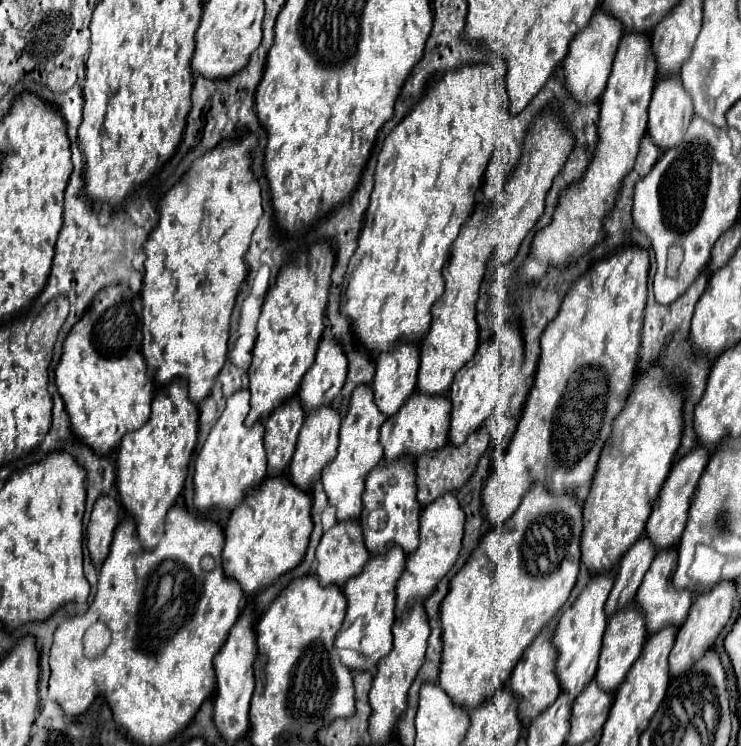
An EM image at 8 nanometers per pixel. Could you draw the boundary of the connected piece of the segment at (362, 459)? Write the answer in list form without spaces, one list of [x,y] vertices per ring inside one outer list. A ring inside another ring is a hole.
[[[359,386],[359,390],[351,394],[351,402],[341,424],[339,452],[321,472],[329,504],[337,508],[337,520],[355,520],[363,510],[361,496],[365,492],[365,478],[383,458],[383,446],[379,446],[379,426],[383,426],[385,420],[387,416],[373,404],[371,386]]]

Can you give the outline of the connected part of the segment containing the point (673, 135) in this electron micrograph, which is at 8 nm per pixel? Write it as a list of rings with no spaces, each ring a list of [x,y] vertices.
[[[679,76],[659,78],[649,104],[647,132],[655,146],[667,150],[677,146],[693,118],[693,104],[687,90],[681,86]]]

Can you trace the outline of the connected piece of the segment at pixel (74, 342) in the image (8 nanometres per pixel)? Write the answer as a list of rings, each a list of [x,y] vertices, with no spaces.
[[[125,284],[107,286],[93,298],[87,314],[83,314],[63,342],[63,354],[55,368],[55,384],[65,402],[73,434],[97,454],[109,454],[115,450],[127,430],[137,430],[147,422],[151,410],[153,376],[141,354],[141,312],[141,296],[133,294]]]

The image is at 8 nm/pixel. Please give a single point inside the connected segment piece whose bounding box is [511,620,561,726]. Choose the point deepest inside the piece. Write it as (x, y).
(534, 679)

